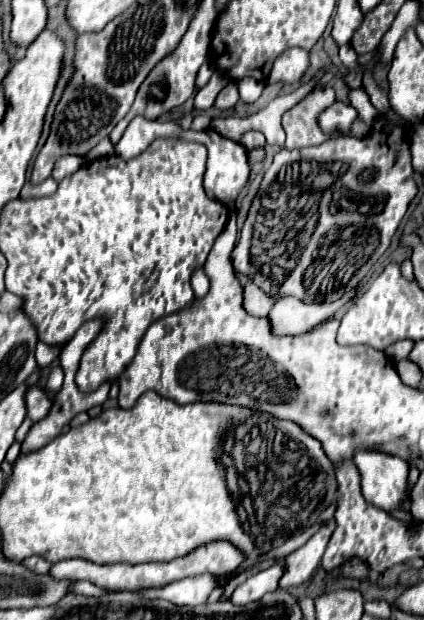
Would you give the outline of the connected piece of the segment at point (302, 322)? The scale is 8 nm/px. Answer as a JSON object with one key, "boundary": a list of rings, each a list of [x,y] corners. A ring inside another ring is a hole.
{"boundary":[[[358,286],[346,291],[334,303],[304,303],[296,297],[282,297],[272,307],[268,321],[274,335],[300,335],[312,327],[328,321],[340,307],[352,301],[358,292]]]}

